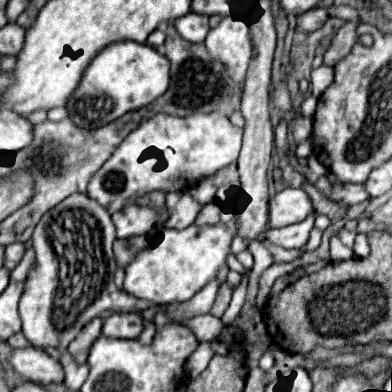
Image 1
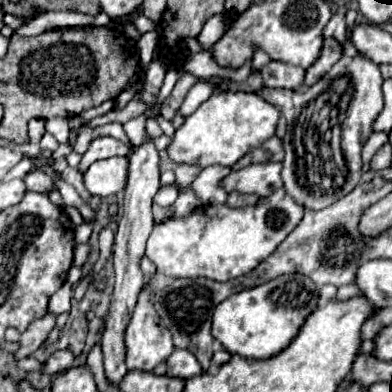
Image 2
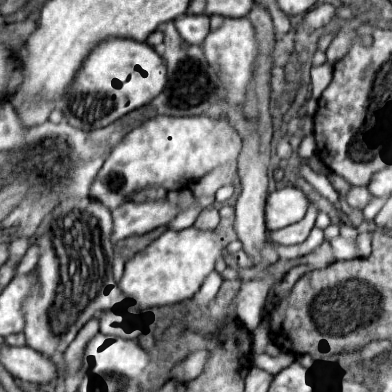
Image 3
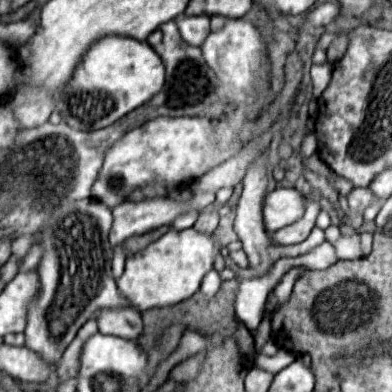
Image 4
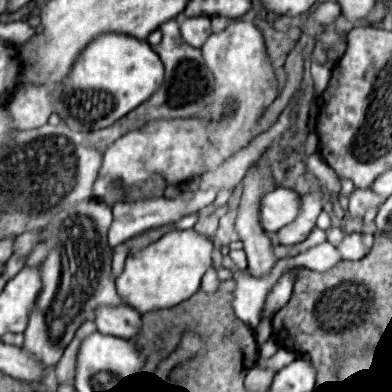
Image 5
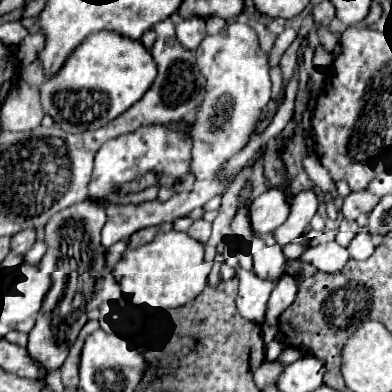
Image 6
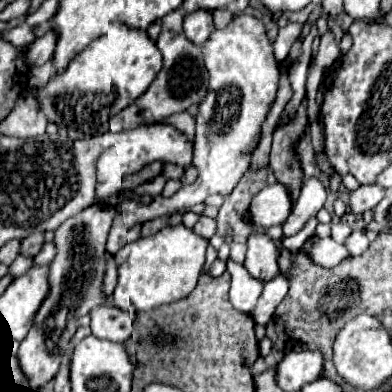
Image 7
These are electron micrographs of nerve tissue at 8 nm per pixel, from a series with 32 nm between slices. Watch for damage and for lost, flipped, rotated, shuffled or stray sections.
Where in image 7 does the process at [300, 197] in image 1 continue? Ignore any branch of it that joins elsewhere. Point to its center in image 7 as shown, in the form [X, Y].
[271, 207]

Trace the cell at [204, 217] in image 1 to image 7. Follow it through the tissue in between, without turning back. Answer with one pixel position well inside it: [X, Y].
[207, 228]

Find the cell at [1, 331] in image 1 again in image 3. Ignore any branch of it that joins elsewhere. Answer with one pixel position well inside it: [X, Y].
[8, 313]

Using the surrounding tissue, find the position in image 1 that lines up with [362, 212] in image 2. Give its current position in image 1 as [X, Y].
[29, 197]

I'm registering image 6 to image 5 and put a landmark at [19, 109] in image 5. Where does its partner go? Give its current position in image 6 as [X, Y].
[13, 110]

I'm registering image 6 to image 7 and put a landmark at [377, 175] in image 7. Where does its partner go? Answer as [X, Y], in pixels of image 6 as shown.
[371, 182]

